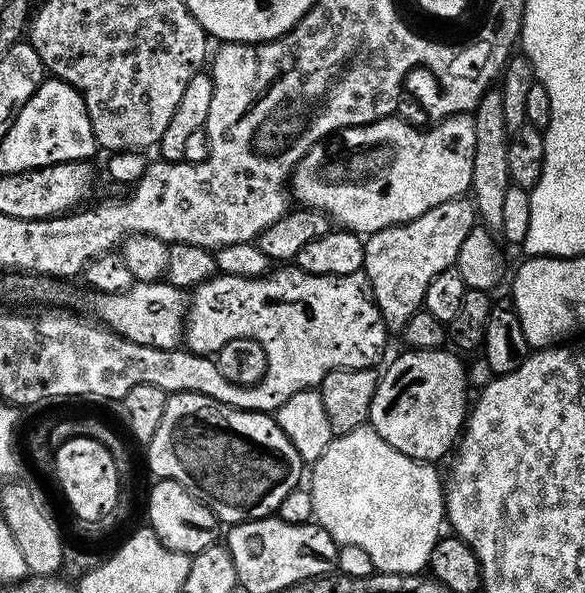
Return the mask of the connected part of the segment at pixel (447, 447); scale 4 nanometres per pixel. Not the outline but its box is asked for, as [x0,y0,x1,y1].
[369,348,469,464]

